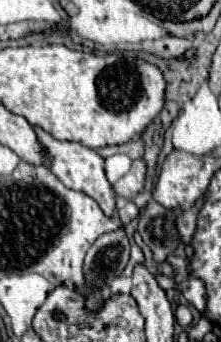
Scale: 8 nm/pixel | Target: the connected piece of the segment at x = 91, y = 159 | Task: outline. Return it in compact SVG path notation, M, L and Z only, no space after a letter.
M33 127L35 129L35 135L39 139L39 145L43 147L45 151L45 157L49 161L49 169L51 173L69 189L75 189L75 191L83 191L87 195L91 195L99 205L101 209L111 215L113 209L115 209L115 191L111 187L111 183L107 181L105 177L105 167L103 167L103 157L99 157L93 149L81 145L81 143L75 143L75 141L57 141L53 139L49 133L45 133L41 127Z

